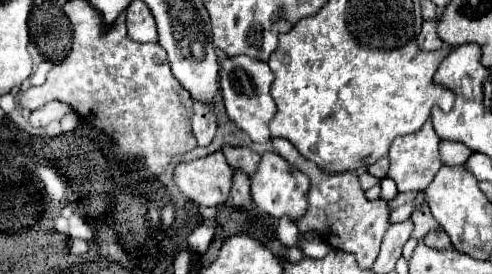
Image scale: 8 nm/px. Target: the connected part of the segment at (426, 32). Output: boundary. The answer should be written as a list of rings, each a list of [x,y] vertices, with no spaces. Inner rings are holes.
[[[438,18],[434,20],[428,20],[422,24],[422,32],[418,36],[418,48],[420,50],[426,50],[426,52],[434,52],[434,50],[440,50],[444,46],[444,42],[438,38],[436,34],[436,26],[438,26]]]

